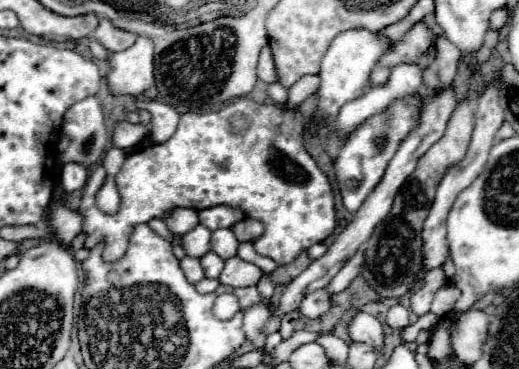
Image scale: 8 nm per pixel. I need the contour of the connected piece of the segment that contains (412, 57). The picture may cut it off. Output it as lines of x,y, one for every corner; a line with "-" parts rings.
422,22
414,24
414,28
400,42
394,42
392,48
378,60
376,68
370,74
370,84
372,86
384,84
388,80
390,68
396,64
402,64
402,62
424,64
426,60
424,56
432,44
434,44
434,36
426,28
426,24

